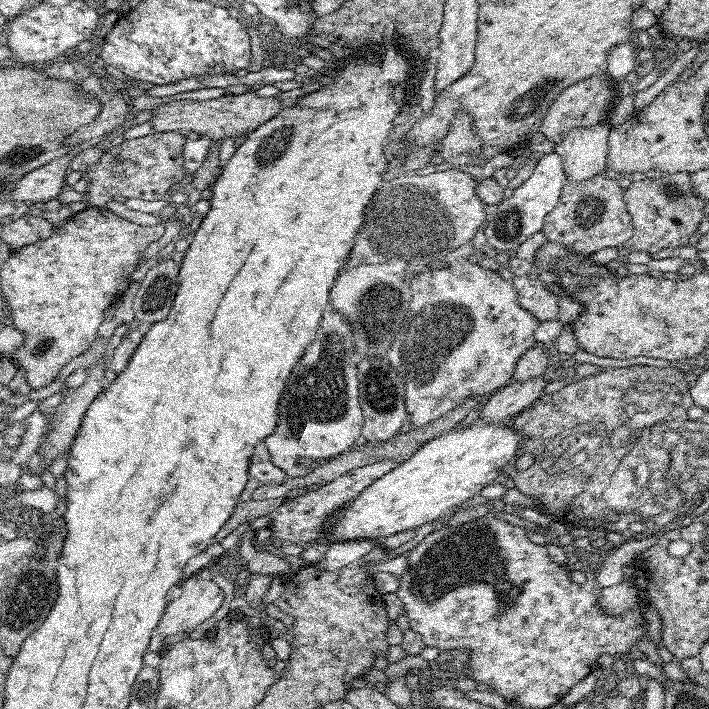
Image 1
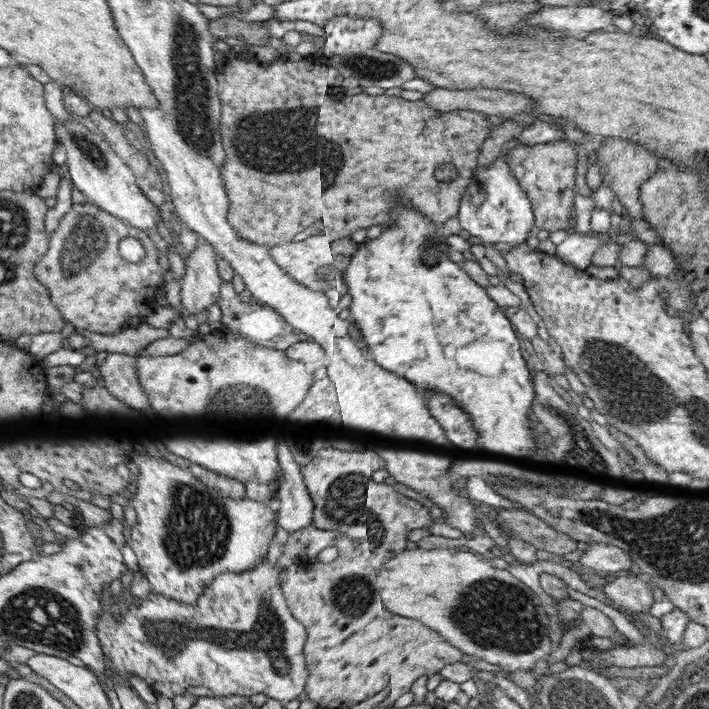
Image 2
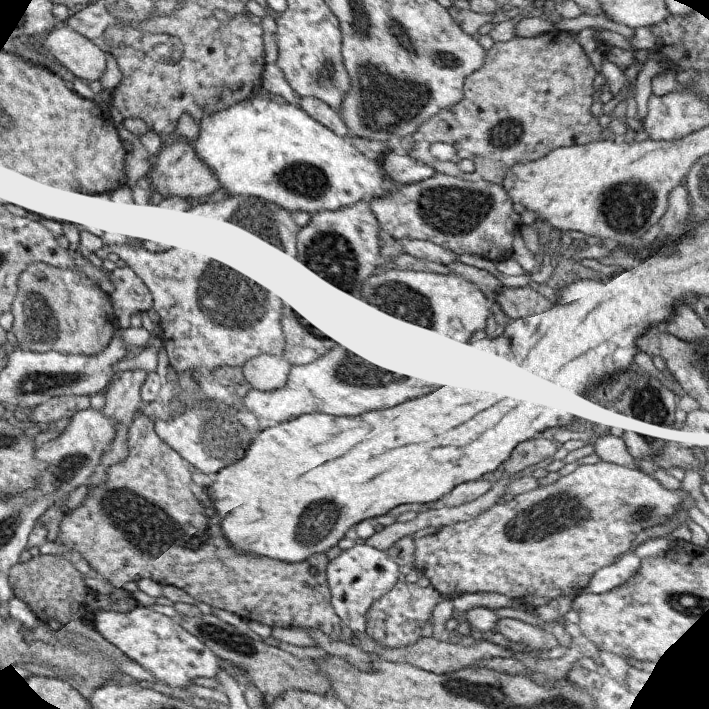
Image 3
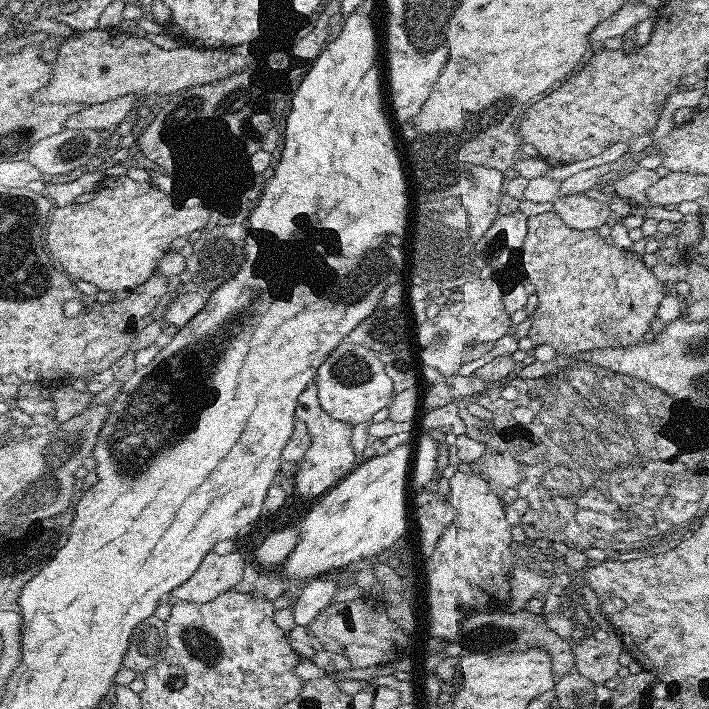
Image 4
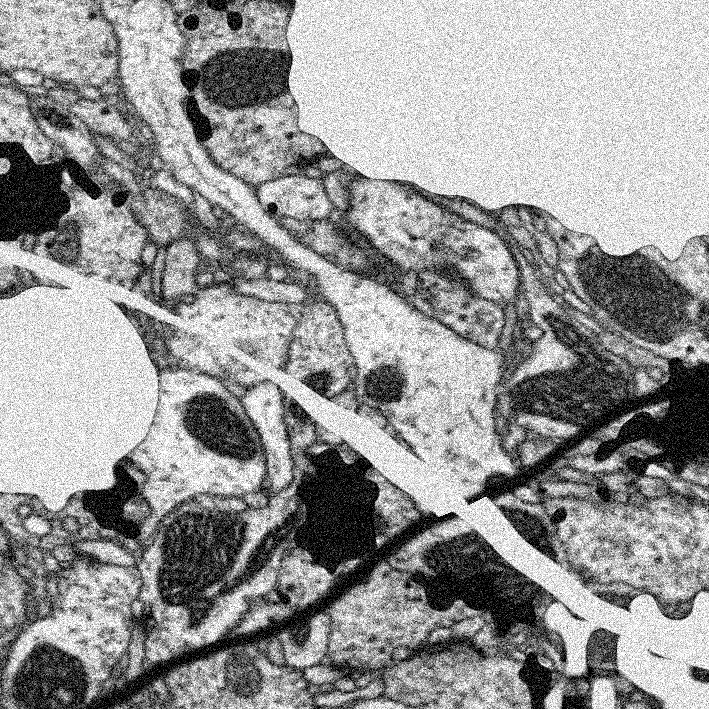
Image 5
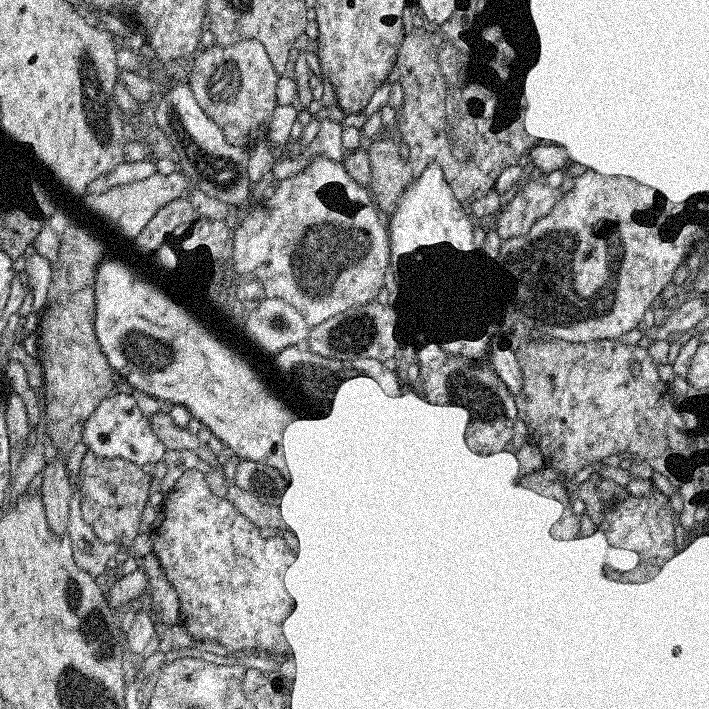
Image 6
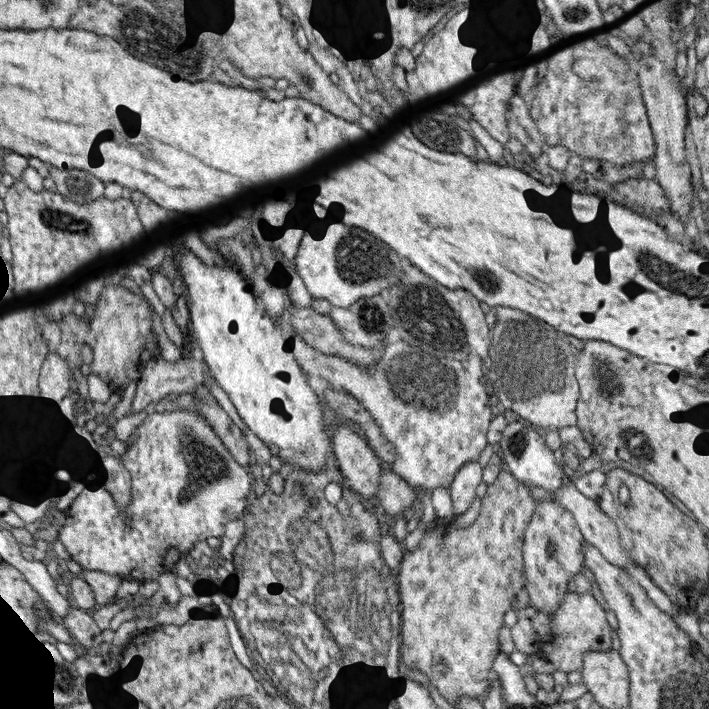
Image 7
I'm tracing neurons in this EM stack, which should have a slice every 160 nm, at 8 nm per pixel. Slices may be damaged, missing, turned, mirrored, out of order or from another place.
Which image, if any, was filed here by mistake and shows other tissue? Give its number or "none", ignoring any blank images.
none

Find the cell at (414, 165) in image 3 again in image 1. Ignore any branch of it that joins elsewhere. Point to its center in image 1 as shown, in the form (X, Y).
(342, 553)

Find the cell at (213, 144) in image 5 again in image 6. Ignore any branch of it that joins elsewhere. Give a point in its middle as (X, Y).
(77, 377)

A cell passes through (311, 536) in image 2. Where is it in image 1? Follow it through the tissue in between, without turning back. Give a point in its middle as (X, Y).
(336, 609)

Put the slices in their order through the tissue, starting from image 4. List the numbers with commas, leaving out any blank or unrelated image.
4, 7, 1, 6, 3, 2, 5

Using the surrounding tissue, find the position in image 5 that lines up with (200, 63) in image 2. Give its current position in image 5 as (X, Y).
(176, 27)

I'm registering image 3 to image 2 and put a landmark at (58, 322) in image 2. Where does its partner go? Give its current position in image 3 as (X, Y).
(55, 252)

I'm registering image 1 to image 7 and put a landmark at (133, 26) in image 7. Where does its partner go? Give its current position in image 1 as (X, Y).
(3, 629)

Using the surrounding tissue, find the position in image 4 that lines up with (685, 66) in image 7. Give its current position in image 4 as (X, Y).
(192, 41)

